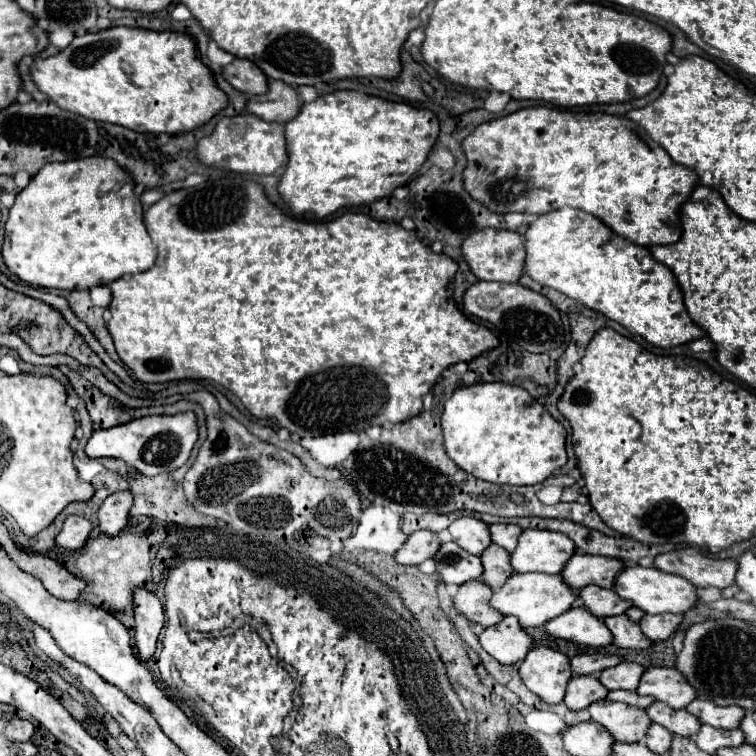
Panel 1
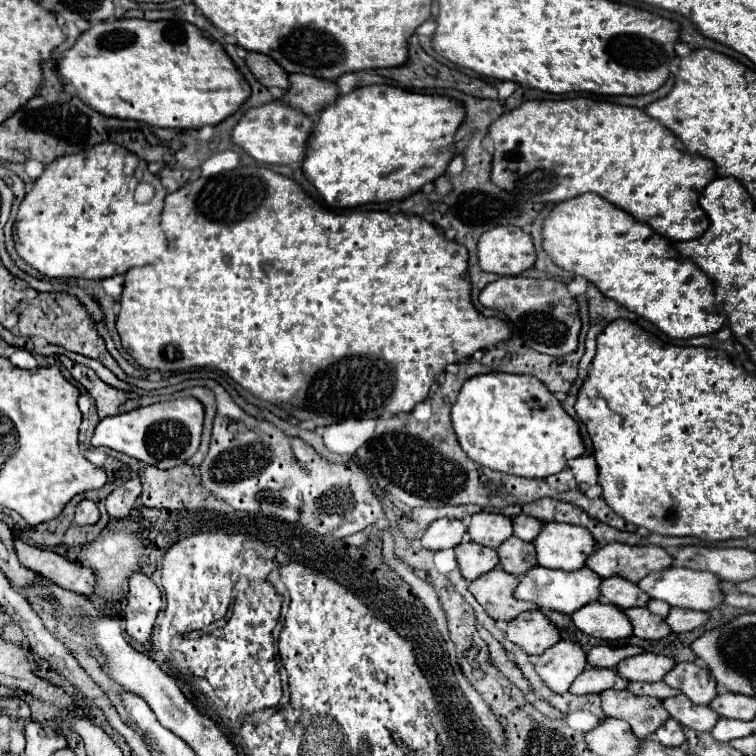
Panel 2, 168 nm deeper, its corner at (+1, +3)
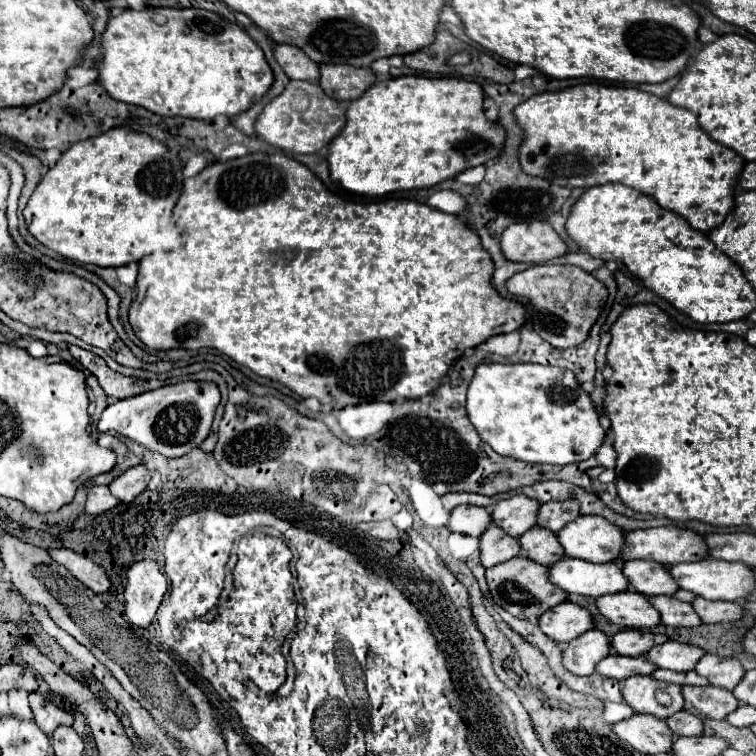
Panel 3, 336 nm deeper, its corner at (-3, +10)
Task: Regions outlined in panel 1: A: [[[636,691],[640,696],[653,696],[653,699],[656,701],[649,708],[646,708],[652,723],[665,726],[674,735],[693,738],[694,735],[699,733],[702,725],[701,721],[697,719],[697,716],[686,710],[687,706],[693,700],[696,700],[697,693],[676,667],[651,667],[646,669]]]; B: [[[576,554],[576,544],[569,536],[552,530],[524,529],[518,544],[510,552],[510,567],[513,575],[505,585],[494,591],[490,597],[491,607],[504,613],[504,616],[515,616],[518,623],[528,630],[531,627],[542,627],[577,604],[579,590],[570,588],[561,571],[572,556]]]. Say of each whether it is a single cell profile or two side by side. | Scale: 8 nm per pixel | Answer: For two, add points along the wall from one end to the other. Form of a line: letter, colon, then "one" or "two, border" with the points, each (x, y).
A: two, border (656, 701), (659, 700), (667, 703), (673, 708), (685, 709)
B: two, border (514, 573), (542, 571), (559, 575)

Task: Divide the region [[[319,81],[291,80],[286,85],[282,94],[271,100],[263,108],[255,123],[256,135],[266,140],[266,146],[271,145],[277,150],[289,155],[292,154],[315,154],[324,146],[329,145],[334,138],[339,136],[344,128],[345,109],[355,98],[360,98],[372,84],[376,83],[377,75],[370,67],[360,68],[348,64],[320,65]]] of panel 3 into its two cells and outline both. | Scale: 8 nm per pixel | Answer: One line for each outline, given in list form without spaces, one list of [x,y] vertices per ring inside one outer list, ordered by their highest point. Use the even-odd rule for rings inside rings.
[[[330,64],[320,65],[319,69],[319,82],[326,94],[347,103],[360,98],[377,81],[377,75],[370,67]]]
[[[291,80],[282,94],[263,108],[255,123],[256,135],[266,140],[266,146],[274,146],[289,155],[315,154],[342,132],[348,105],[326,94],[319,81]]]

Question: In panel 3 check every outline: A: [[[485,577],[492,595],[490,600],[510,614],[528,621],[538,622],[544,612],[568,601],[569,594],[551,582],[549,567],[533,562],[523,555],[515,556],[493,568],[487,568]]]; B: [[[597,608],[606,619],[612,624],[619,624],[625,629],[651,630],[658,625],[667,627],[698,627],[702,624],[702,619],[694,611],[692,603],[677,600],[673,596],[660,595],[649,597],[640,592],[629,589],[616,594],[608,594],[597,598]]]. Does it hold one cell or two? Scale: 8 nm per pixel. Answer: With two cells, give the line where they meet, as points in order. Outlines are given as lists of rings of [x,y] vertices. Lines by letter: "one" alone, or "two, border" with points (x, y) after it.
A: one
B: two, border (650, 597), (650, 603), (659, 612), (661, 624)

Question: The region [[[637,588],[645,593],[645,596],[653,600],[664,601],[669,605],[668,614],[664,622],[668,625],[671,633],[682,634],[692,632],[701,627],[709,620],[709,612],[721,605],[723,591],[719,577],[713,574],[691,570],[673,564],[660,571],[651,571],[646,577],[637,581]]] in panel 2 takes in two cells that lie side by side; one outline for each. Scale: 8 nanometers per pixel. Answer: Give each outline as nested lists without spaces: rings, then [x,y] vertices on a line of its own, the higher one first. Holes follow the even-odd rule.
[[[675,564],[660,571],[651,571],[646,577],[637,581],[637,588],[641,589],[641,592],[645,593],[645,596],[650,597],[650,599],[664,601],[665,604],[669,605],[669,608],[679,607],[693,611],[710,612],[710,610],[721,605],[723,601],[719,577]]]
[[[679,607],[669,608],[664,622],[668,625],[671,633],[682,634],[692,632],[701,627],[709,620],[709,612],[693,611]]]

